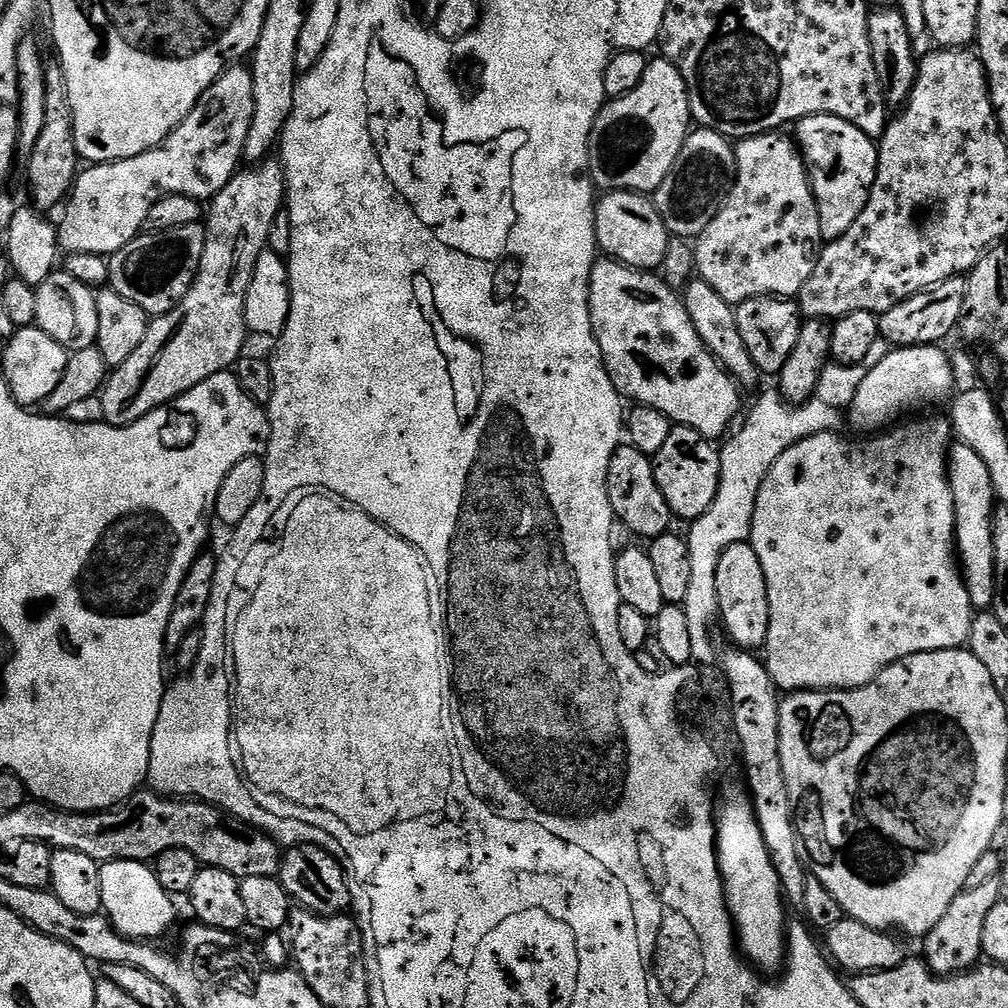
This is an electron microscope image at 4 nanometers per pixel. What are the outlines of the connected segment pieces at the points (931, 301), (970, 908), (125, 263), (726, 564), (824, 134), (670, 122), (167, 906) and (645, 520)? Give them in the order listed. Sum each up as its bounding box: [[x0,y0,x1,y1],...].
[[879,276,967,349],[922,879,1002,976],[108,223,206,318],[718,542,770,650],[794,115,880,240],[588,59,693,194],[100,860,176,942],[608,442,674,542]]

